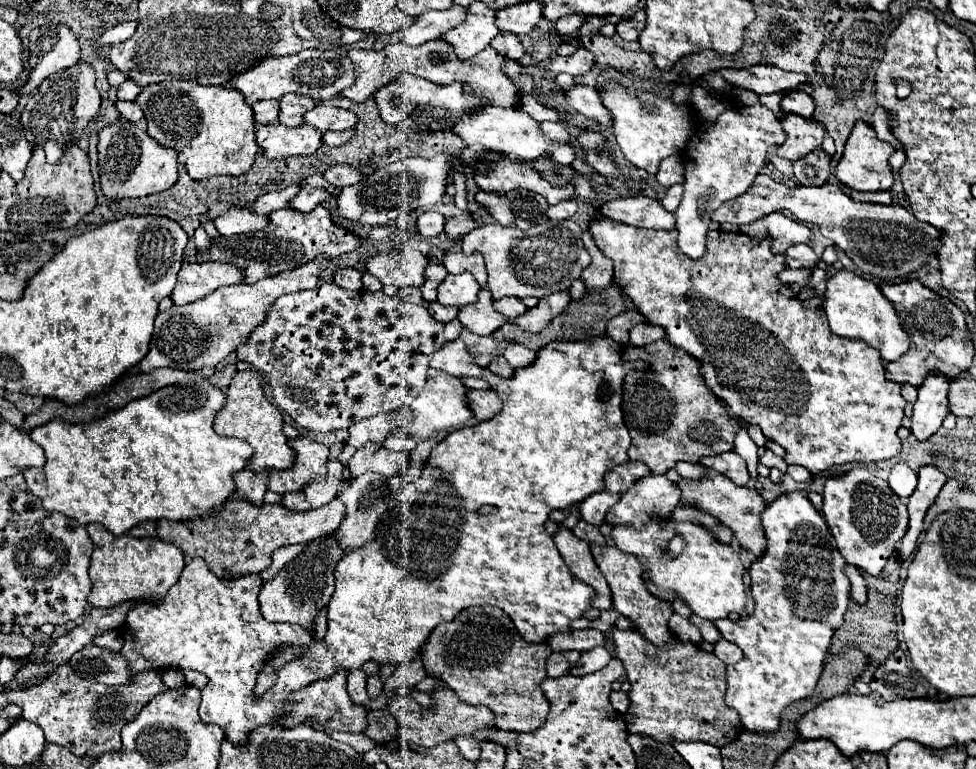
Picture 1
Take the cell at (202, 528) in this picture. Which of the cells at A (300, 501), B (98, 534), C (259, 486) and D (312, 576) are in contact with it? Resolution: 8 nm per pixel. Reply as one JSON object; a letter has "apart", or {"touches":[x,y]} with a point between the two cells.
{"A":{"touches":[293,509]},"B":{"touches":[174,544]},"C":{"touches":[248,501]},"D":{"touches":[318,536]}}

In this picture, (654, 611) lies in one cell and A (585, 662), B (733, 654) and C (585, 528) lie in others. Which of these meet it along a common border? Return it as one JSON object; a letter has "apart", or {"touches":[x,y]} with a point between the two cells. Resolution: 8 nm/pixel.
{"A":"apart","B":"apart","C":{"touches":[597,543]}}

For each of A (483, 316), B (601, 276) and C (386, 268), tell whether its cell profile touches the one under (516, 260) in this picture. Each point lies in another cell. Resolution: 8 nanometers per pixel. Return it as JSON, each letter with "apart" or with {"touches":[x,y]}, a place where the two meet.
{"A":{"touches":[489,292]},"B":{"touches":[587,252]},"C":"apart"}

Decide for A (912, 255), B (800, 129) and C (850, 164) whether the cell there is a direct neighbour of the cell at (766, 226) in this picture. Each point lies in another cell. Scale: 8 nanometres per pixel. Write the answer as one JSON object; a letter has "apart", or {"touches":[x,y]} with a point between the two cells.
{"A":{"touches":[759,218]},"B":"apart","C":"apart"}

